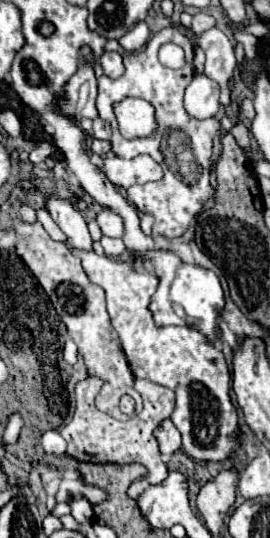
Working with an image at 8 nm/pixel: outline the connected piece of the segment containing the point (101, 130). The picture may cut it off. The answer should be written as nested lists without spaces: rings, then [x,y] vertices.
[[[101,117],[93,119],[93,137],[95,139],[111,139],[111,125]]]

